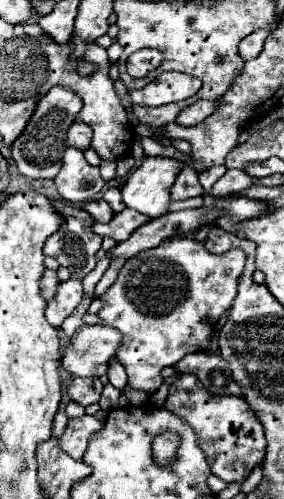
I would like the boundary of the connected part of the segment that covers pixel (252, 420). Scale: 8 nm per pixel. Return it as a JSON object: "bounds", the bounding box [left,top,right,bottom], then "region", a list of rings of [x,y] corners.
{"bounds":[165,374,265,482],"region":[[[179,374],[179,378],[171,384],[169,396],[165,400],[165,408],[173,414],[187,420],[195,434],[199,436],[199,446],[207,456],[211,472],[225,482],[245,480],[251,470],[265,456],[265,434],[259,418],[253,414],[249,404],[237,396],[211,396],[197,376]]]}

